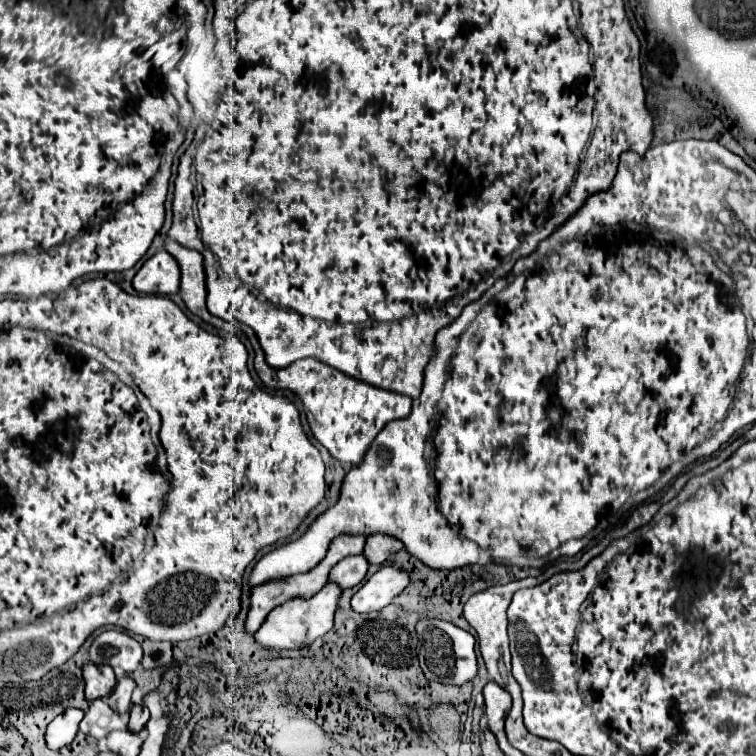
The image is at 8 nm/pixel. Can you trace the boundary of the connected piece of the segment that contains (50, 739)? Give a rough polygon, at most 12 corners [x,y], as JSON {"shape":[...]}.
{"shape":[[68,708],[56,716],[44,734],[50,750],[68,746],[84,712]]}

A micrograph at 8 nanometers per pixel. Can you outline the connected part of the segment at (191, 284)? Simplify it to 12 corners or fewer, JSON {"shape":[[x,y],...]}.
{"shape":[[170,238],[164,250],[180,266],[180,296],[186,308],[216,326],[206,310],[202,256]]}

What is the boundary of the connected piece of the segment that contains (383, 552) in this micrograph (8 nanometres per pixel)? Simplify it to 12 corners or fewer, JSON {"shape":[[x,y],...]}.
{"shape":[[374,534],[362,554],[380,566],[404,546],[396,538]]}

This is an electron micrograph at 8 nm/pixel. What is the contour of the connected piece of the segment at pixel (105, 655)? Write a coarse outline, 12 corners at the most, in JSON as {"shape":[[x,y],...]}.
{"shape":[[104,630],[88,650],[90,664],[116,676],[142,662],[140,644],[120,630]]}

